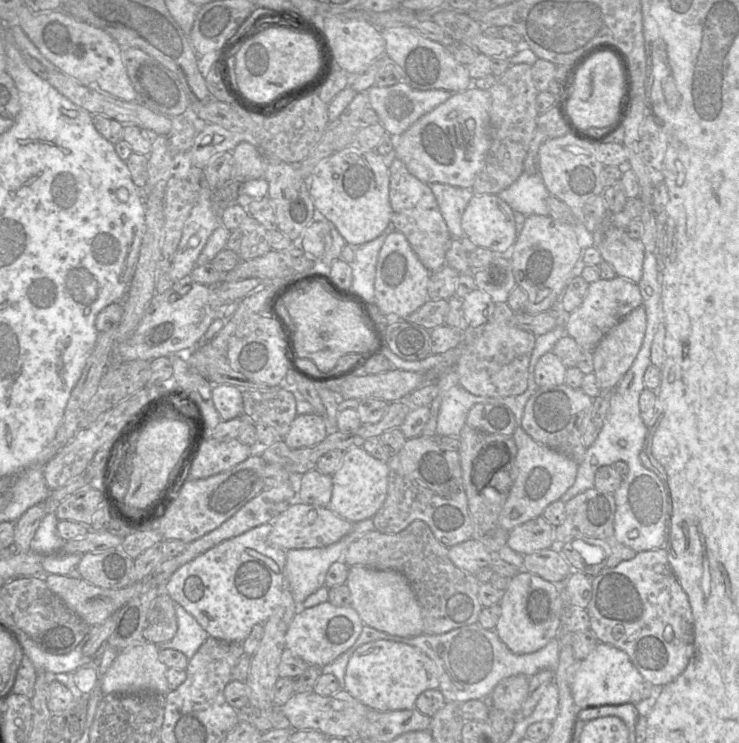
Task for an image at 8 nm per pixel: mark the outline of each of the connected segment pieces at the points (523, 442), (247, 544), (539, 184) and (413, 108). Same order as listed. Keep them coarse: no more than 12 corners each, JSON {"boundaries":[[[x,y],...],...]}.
{"boundaries":[[[522,427],[514,481],[498,517],[508,532],[574,484],[576,461]],[[266,523],[162,590],[210,637],[243,643],[286,588]],[[523,172],[497,194],[514,212],[548,216],[541,175]],[[405,82],[367,90],[389,135],[401,135],[447,101],[446,90]]]}

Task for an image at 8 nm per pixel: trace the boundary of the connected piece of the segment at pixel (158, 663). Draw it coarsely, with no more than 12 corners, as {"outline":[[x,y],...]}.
{"outline":[[148,641],[119,651],[103,695],[170,691],[168,667]]}

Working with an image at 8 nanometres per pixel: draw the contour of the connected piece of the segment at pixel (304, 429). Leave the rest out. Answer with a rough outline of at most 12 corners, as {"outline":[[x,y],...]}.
{"outline":[[298,415],[283,439],[289,448],[315,446],[327,437],[323,418]]}

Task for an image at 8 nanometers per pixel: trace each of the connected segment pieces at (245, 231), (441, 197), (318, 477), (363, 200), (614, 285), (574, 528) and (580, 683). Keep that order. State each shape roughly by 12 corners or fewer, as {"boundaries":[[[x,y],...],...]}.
{"boundaries":[[[248,215],[225,248],[241,261],[271,251],[267,230]],[[428,185],[452,238],[465,236],[462,215],[471,189]],[[315,468],[299,477],[298,500],[328,508],[332,476]],[[351,145],[309,182],[352,247],[391,222],[389,167]],[[616,276],[590,283],[566,332],[583,351],[635,308],[639,285]],[[596,488],[565,503],[550,547],[583,539],[614,568],[635,557],[614,532],[613,493]],[[598,642],[577,663],[577,708],[621,705],[646,682],[629,656]]]}

